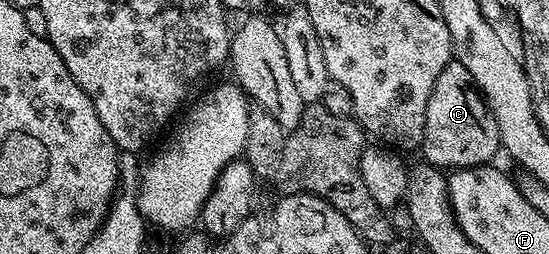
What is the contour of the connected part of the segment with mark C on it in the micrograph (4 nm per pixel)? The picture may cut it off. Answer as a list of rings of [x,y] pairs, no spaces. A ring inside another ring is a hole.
[[[453,58],[438,74],[438,82],[426,106],[426,126],[422,145],[423,159],[441,170],[479,168],[487,165],[501,151],[498,126],[494,122],[488,102],[480,94],[474,78],[462,62]]]

